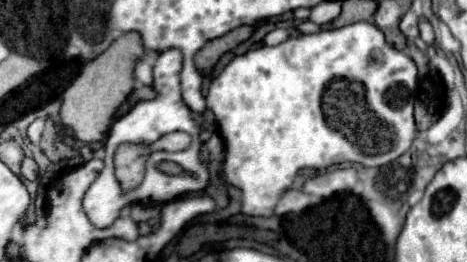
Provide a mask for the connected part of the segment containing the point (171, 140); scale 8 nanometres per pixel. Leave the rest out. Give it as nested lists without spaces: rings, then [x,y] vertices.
[[[176,131],[176,133],[168,133],[168,135],[162,135],[154,145],[152,149],[154,151],[182,151],[190,145],[190,135],[188,133],[182,133],[182,131]]]

